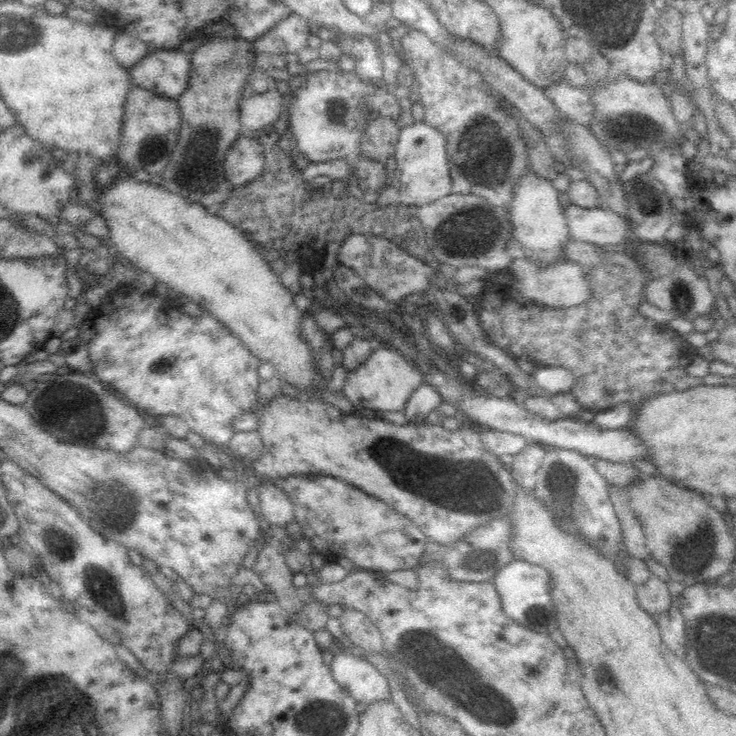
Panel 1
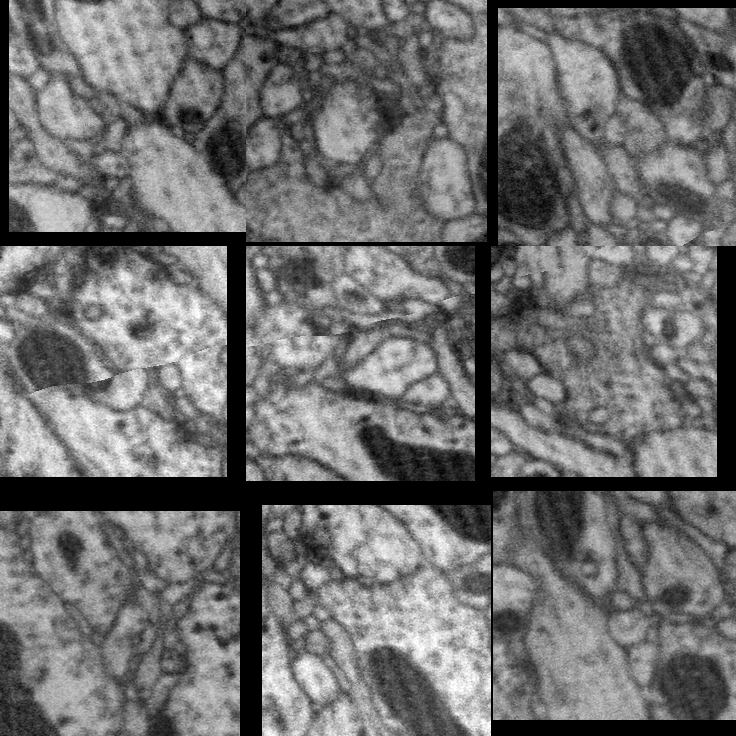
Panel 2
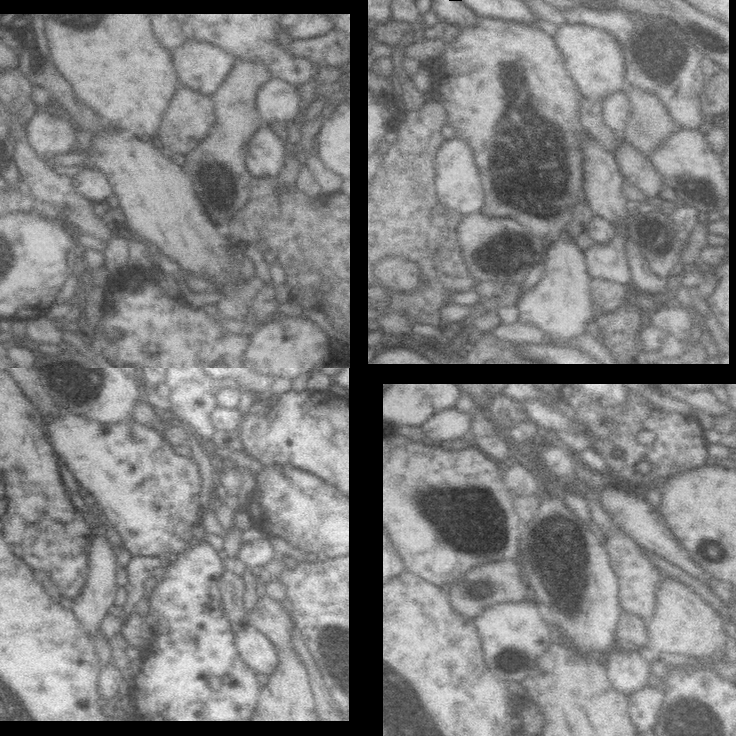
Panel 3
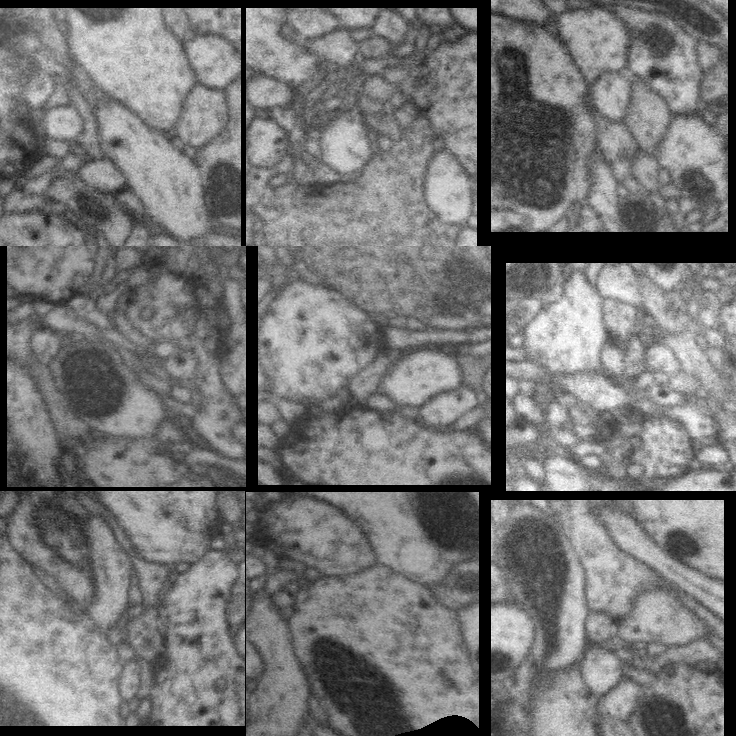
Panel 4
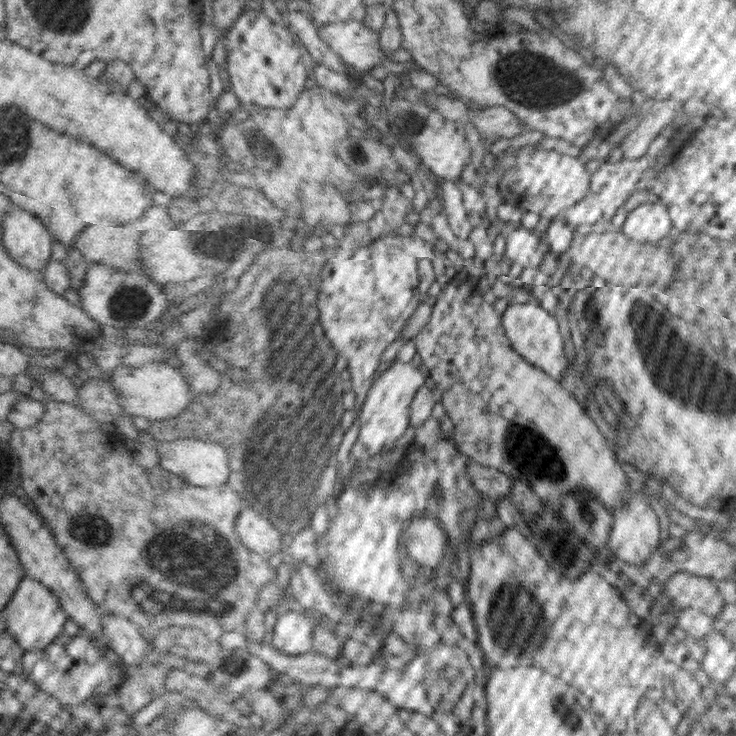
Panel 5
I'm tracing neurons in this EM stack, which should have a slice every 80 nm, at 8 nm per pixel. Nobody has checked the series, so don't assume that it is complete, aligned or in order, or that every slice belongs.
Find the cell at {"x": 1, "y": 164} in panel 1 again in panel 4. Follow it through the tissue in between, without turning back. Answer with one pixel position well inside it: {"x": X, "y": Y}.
{"x": 64, "y": 122}

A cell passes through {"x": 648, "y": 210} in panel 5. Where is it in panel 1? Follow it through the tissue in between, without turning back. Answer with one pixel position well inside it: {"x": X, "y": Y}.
{"x": 366, "y": 685}

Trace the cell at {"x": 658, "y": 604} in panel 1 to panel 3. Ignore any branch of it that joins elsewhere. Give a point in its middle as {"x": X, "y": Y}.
{"x": 629, "y": 672}

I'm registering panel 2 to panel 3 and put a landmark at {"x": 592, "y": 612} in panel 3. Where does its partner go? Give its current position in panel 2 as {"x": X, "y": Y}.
{"x": 594, "y": 576}

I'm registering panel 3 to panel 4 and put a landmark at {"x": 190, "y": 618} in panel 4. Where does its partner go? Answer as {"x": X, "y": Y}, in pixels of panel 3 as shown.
{"x": 180, "y": 615}

